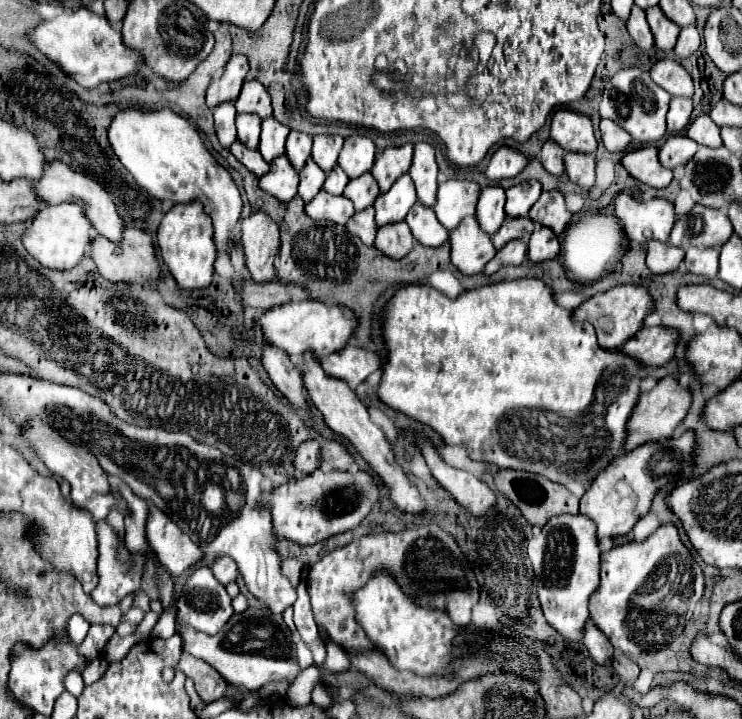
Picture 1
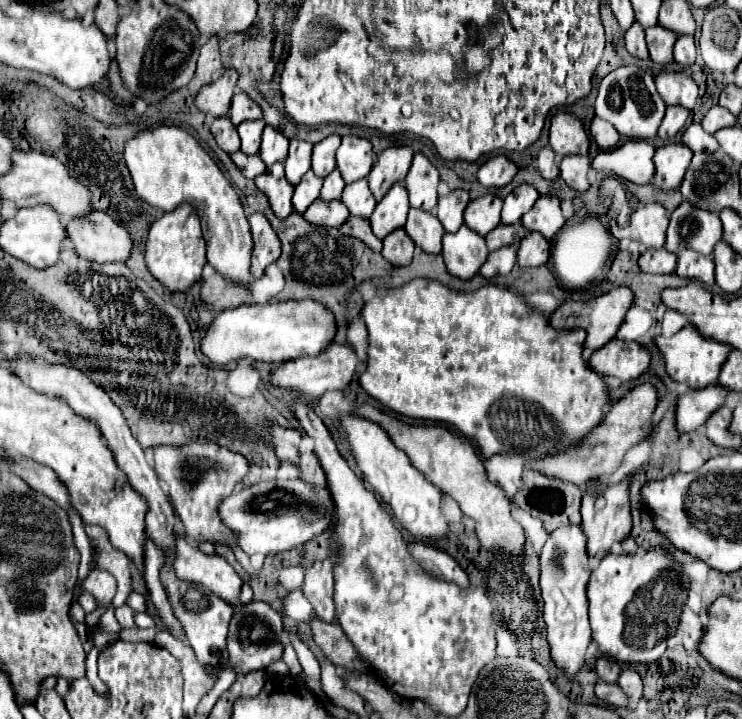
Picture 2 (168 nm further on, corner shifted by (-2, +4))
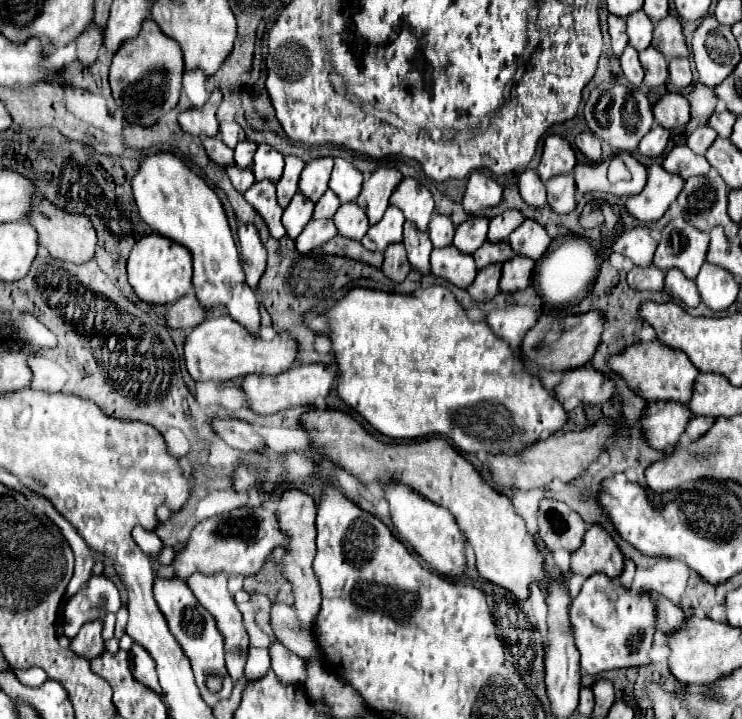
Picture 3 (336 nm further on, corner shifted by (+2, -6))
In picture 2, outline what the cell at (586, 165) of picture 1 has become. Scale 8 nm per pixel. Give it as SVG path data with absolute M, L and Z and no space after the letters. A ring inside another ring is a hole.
M564 156L560 162L560 178L574 190L584 192L588 190L588 174L590 170L590 156Z

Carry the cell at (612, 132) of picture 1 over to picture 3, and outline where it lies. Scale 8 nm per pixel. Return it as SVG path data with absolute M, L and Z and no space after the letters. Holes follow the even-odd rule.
M584 132L584 134L578 134L576 136L576 146L578 150L592 162L598 162L600 156L602 156L602 142L596 134L592 132Z

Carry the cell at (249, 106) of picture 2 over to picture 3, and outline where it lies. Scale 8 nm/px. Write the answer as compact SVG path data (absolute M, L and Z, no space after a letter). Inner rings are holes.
M234 120L220 124L220 136L222 136L224 144L230 146L230 148L234 148L240 140L246 140L246 132L244 132L242 126L240 126L238 122L234 122Z

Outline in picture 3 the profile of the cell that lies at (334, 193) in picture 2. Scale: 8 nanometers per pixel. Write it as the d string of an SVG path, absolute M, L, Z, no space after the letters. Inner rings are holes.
M326 190L326 194L316 202L314 218L332 218L334 212L338 210L338 206L340 206L338 196L332 190Z

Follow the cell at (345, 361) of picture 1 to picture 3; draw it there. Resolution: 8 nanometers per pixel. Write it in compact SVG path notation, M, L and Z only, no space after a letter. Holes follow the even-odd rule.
M316 362L316 364L302 364L294 366L282 374L276 376L246 376L242 380L242 390L248 396L248 404L256 414L274 414L286 408L298 408L298 406L314 406L318 398L326 398L332 390L336 378L336 370L332 370L328 364Z

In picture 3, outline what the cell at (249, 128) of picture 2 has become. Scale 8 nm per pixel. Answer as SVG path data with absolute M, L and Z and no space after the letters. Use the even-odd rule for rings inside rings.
M242 140L238 142L238 146L234 148L234 162L238 168L248 168L252 164L252 158L254 158L254 152L256 152L256 144L250 142L250 140Z

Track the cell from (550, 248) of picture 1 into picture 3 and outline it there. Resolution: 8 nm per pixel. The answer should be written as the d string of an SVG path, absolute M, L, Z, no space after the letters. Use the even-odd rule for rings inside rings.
M514 256L512 260L504 262L500 290L502 292L516 292L516 290L528 288L532 282L534 266L536 266L536 262L528 260L526 256Z

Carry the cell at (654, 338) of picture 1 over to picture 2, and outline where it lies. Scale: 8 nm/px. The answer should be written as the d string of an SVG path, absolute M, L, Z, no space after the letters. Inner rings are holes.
M612 340L588 358L590 370L604 376L616 376L622 382L636 380L642 372L646 372L648 364L650 364L650 354L636 342Z

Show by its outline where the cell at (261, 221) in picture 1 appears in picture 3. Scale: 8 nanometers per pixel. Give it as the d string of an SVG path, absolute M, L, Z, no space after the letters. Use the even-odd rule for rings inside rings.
M242 224L238 228L238 242L242 250L242 260L244 260L246 282L252 288L256 288L258 280L266 270L266 260L268 260L268 252L264 248L264 242L260 240L258 228L254 224Z

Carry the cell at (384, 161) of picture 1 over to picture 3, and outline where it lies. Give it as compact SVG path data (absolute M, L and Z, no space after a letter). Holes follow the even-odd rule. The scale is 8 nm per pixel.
M378 168L362 184L362 192L356 198L356 204L366 210L370 224L376 224L384 216L390 194L394 192L400 180L402 180L402 172L398 168Z

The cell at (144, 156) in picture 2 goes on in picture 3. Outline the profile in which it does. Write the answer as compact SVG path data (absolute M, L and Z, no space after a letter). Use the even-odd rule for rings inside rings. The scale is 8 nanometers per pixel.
M158 152L146 156L132 178L132 194L140 210L140 218L158 234L186 246L194 258L194 278L196 298L210 312L214 306L224 304L234 320L246 326L252 334L258 332L260 314L254 290L244 280L242 260L238 246L234 242L224 206L218 194L192 172L180 156L172 152Z

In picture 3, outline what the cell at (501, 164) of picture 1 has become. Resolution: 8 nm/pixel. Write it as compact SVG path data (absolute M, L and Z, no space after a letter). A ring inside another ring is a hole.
M472 172L466 184L466 194L462 206L468 214L480 214L488 206L496 206L502 200L504 188L490 176L482 172Z

